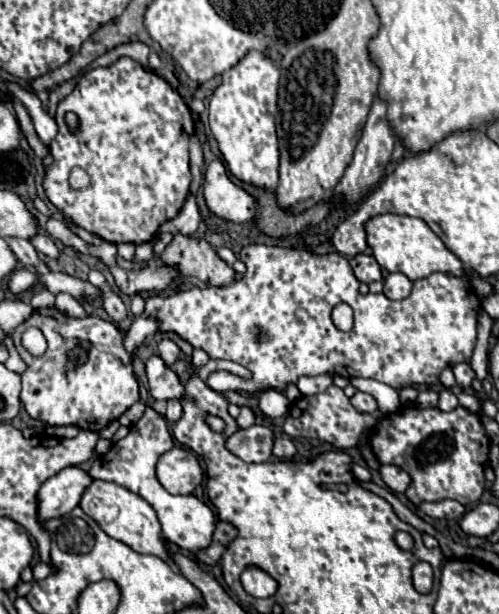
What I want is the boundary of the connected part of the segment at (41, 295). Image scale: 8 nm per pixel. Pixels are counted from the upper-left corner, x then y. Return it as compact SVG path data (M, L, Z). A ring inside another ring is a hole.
M36 286L32 290L32 300L30 304L34 308L48 308L48 306L54 306L54 294L46 288L46 286Z

